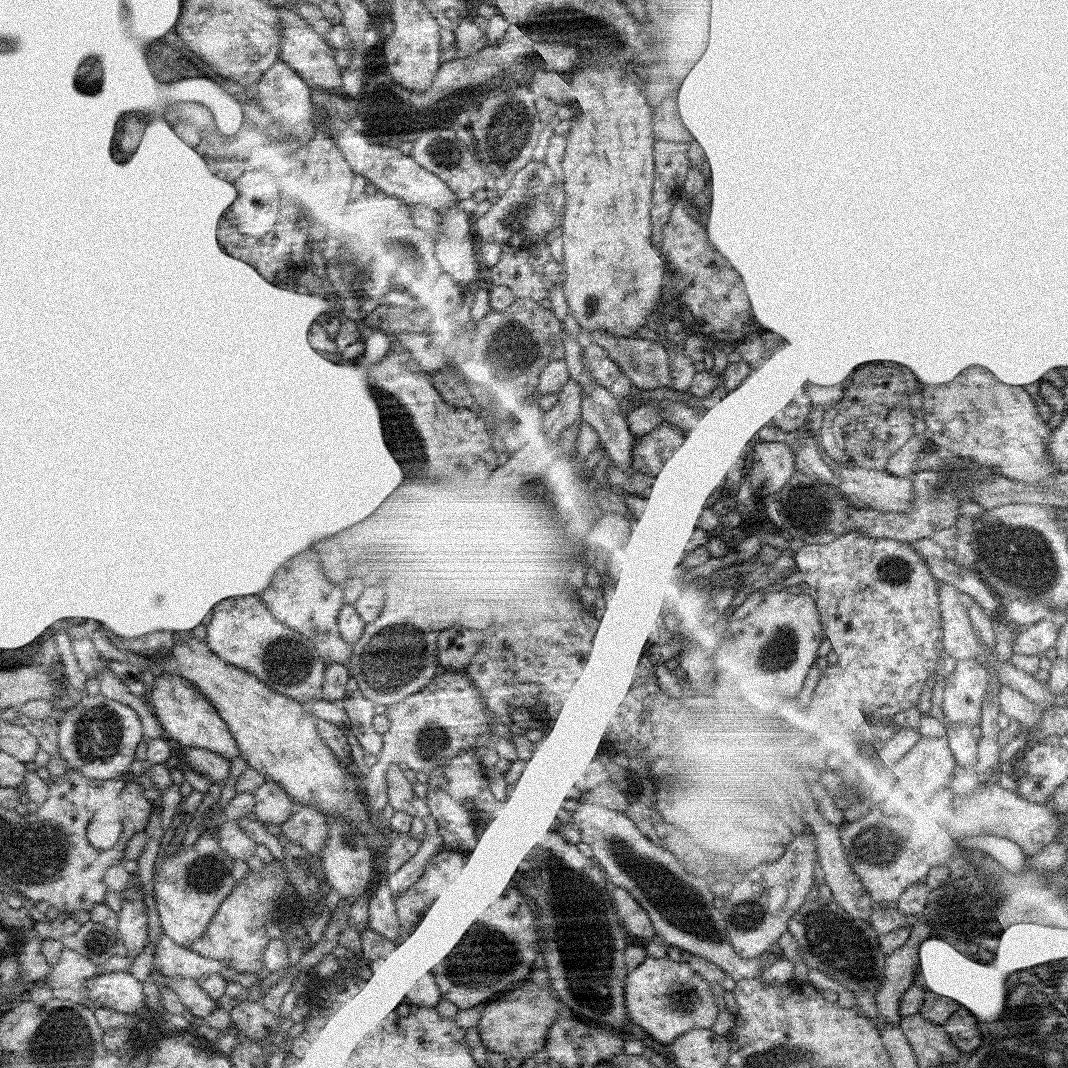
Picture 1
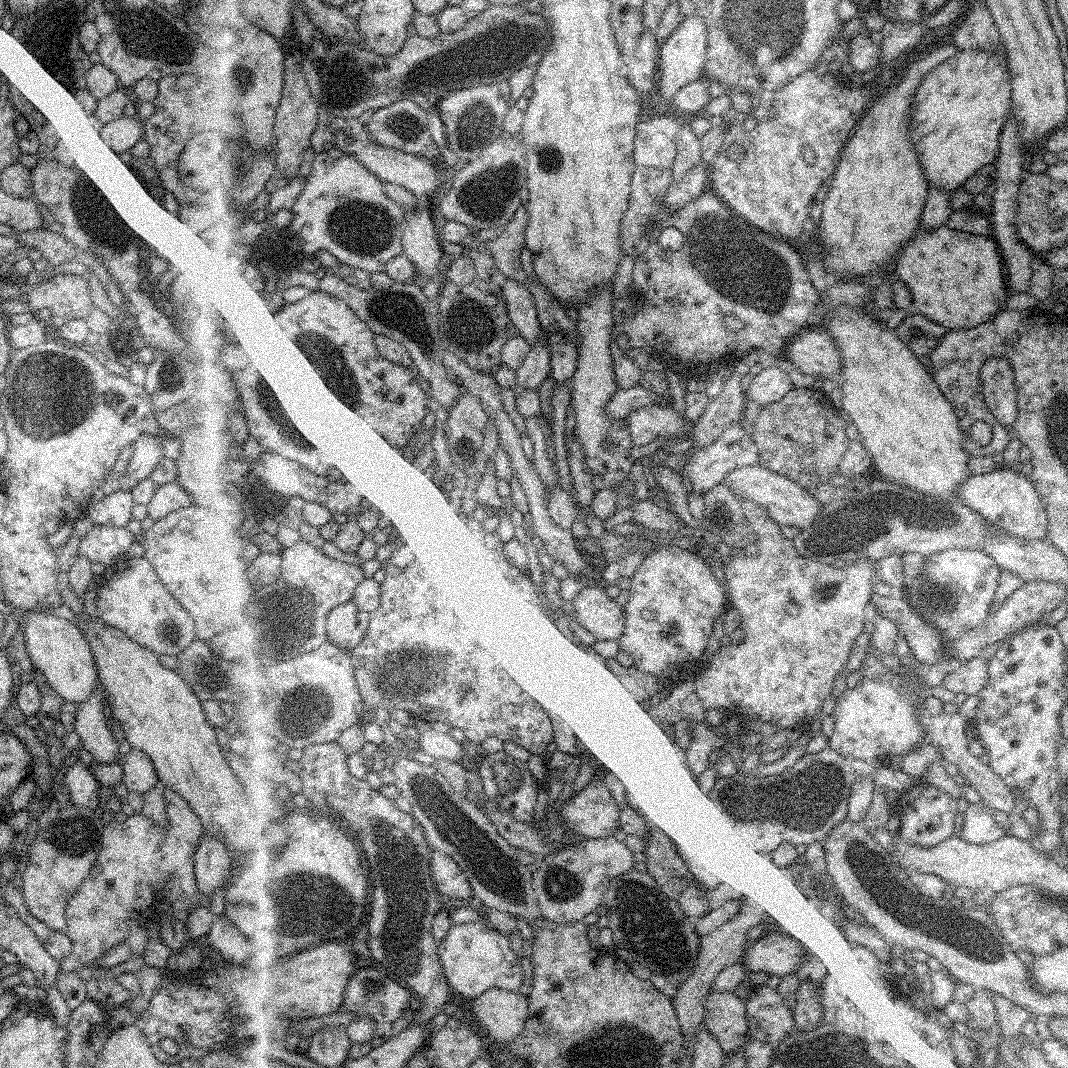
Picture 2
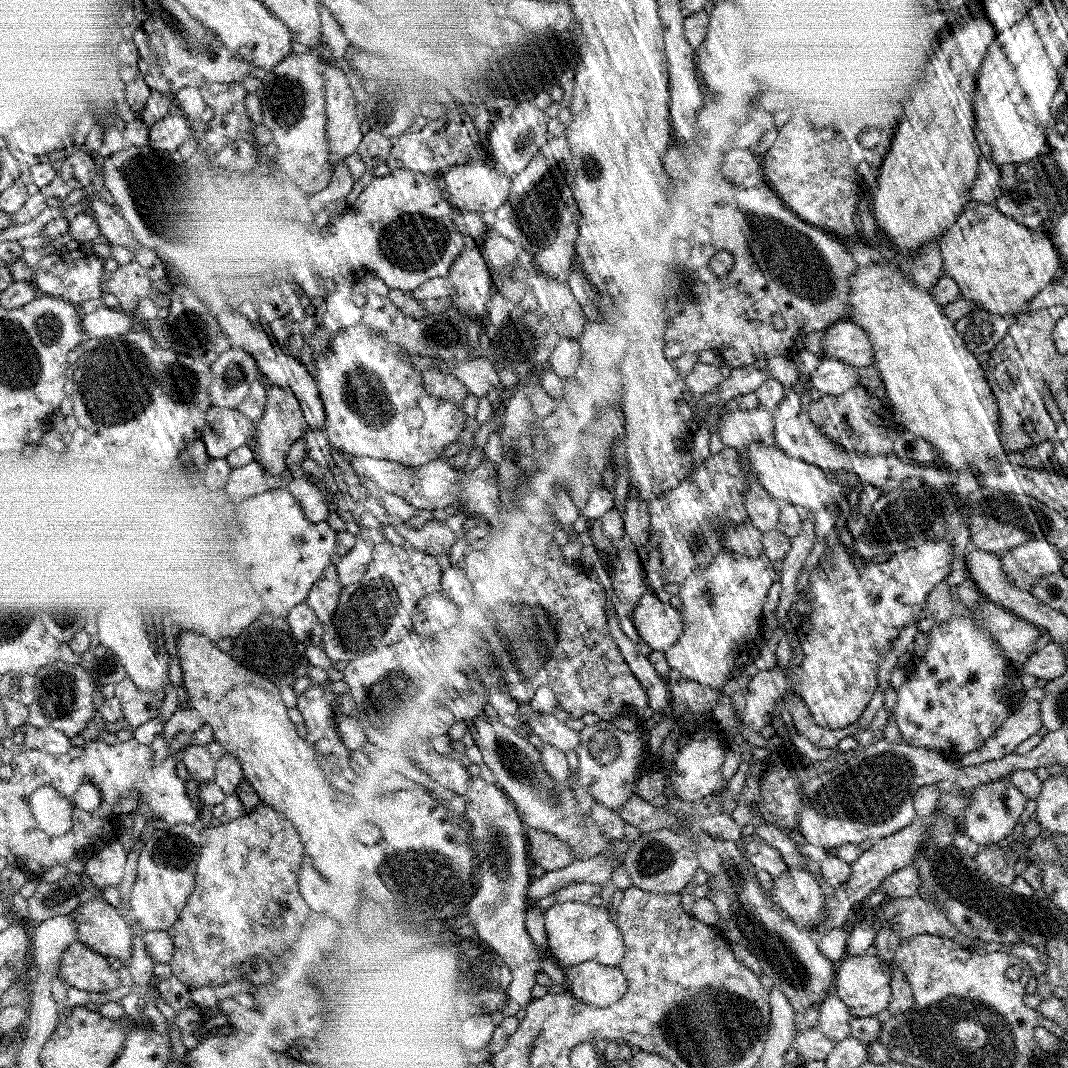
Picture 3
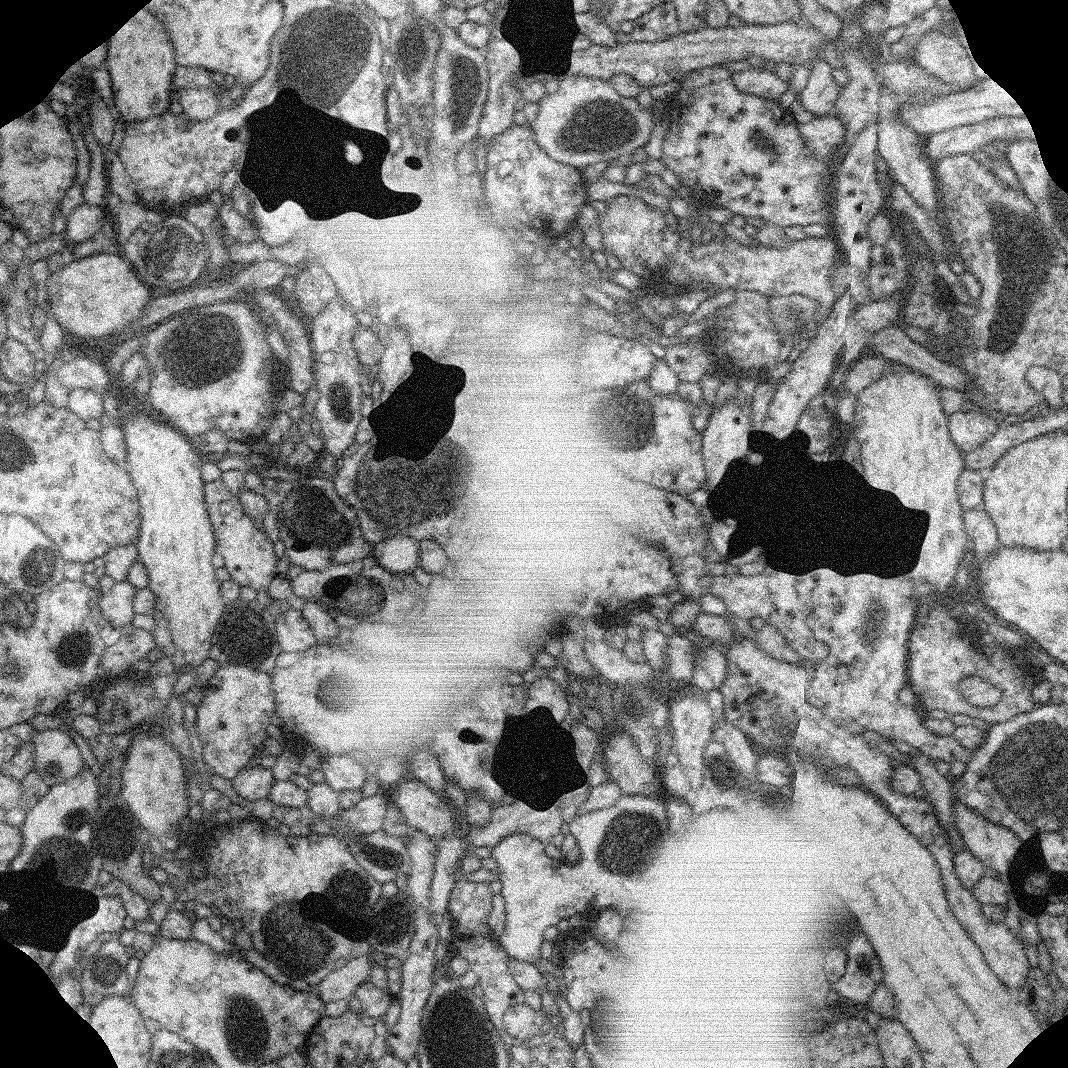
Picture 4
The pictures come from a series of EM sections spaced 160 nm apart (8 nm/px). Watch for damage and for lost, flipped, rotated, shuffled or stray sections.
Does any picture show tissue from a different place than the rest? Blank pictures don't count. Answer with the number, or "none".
none

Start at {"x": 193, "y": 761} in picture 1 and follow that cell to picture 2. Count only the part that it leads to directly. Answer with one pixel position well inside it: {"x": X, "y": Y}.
{"x": 91, "y": 726}

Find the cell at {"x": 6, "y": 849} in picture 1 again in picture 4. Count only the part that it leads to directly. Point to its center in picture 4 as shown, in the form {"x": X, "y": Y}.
{"x": 19, "y": 673}

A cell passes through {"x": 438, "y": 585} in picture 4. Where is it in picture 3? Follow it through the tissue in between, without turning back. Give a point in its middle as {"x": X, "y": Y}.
{"x": 435, "y": 539}

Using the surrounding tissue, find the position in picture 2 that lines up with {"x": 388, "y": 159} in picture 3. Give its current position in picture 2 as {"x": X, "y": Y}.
{"x": 341, "y": 144}

